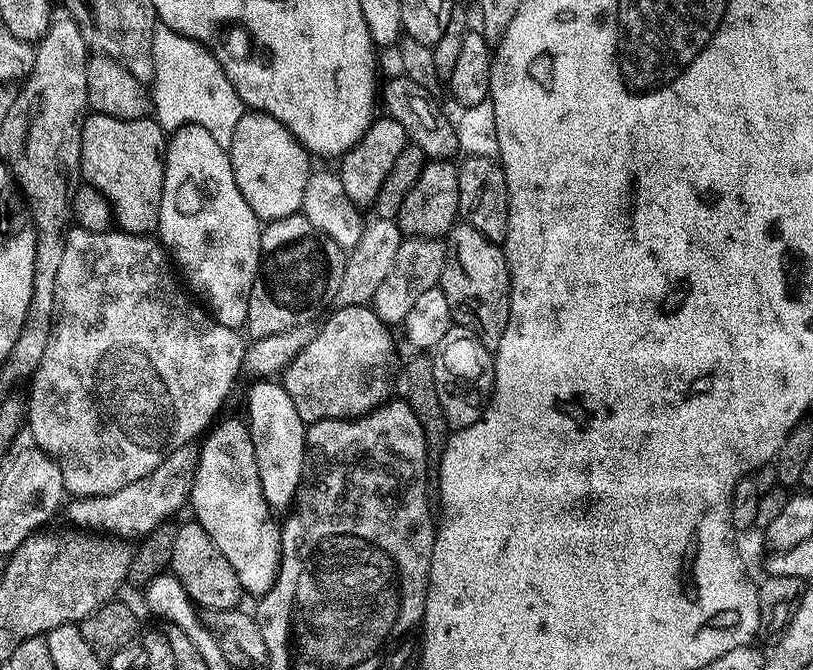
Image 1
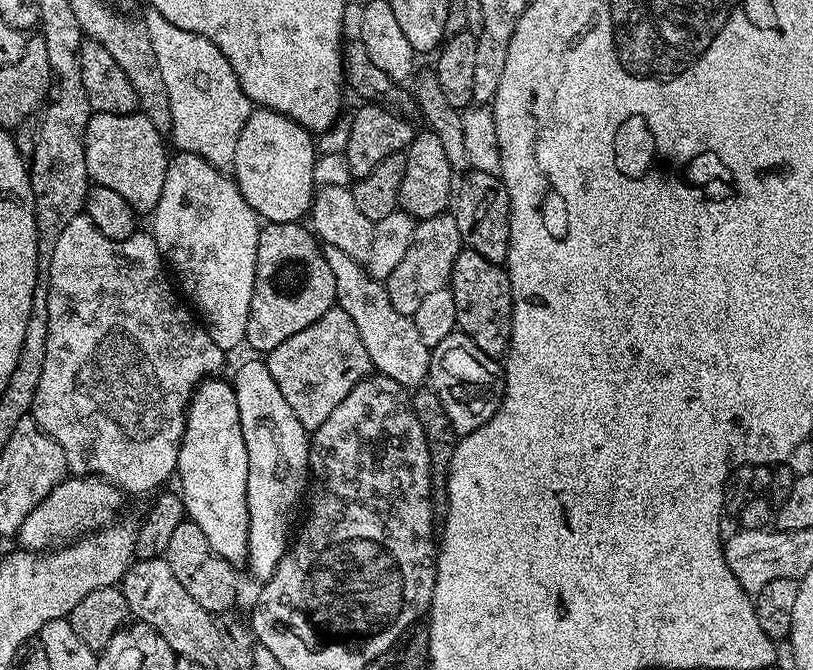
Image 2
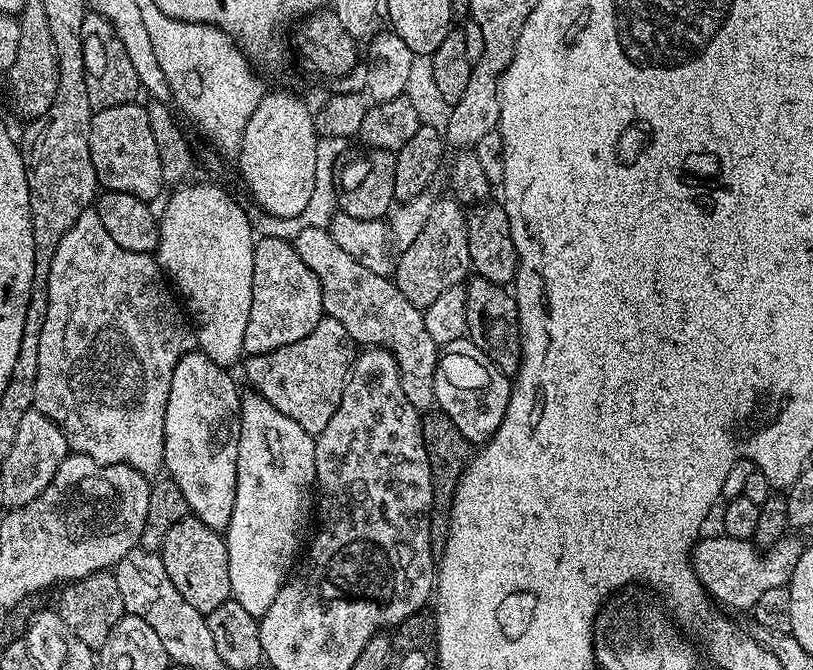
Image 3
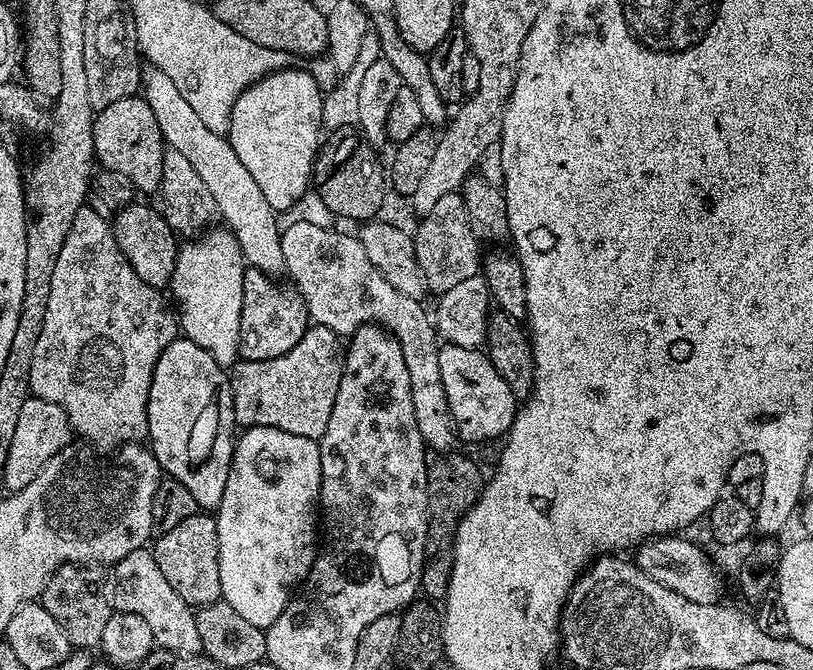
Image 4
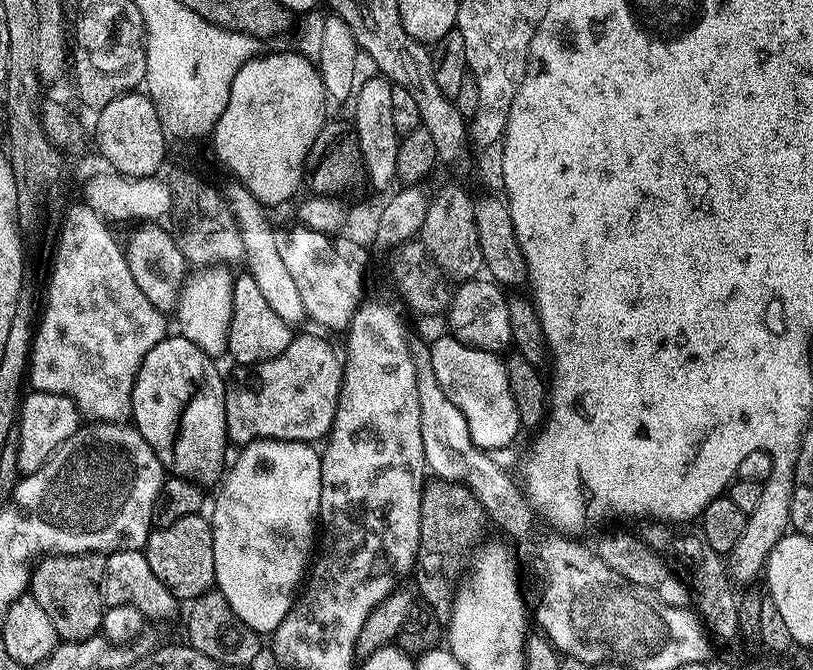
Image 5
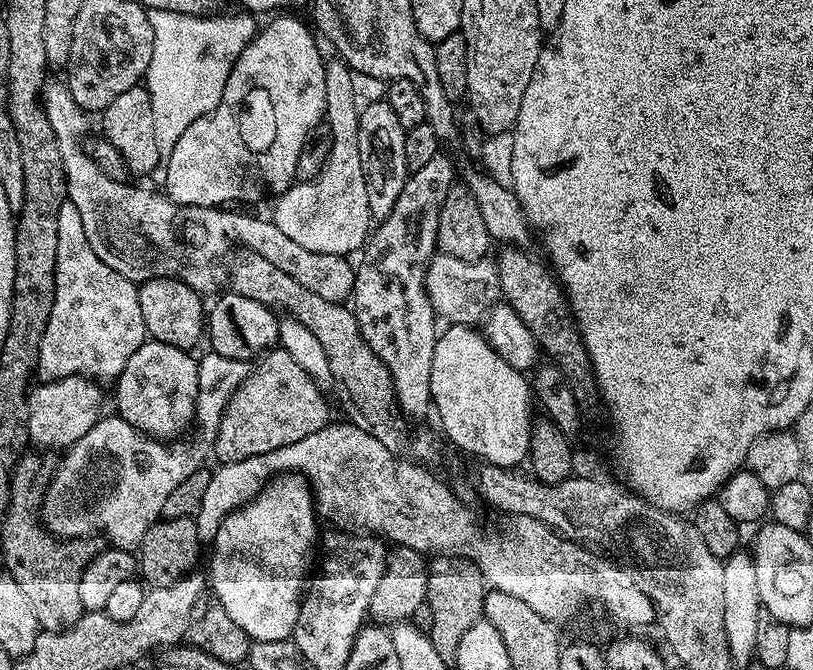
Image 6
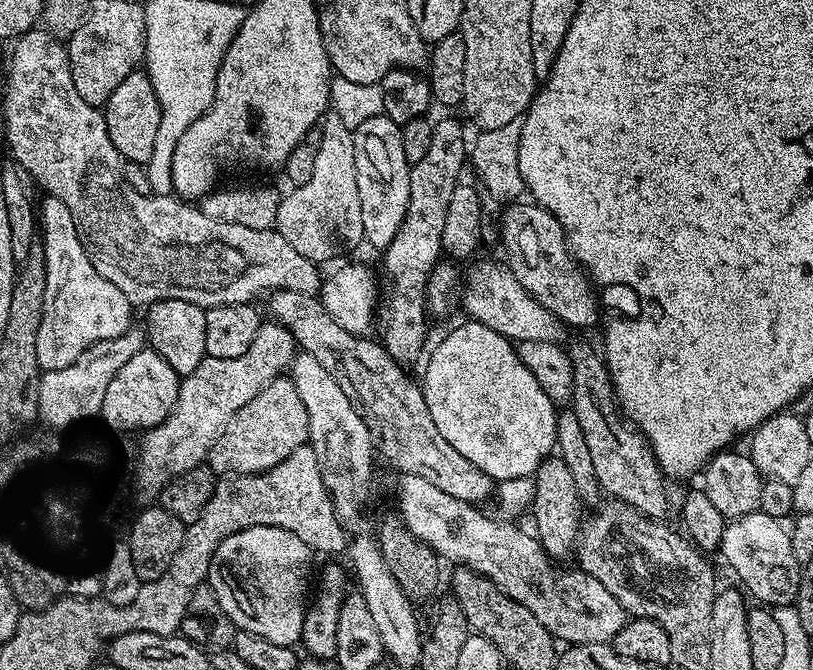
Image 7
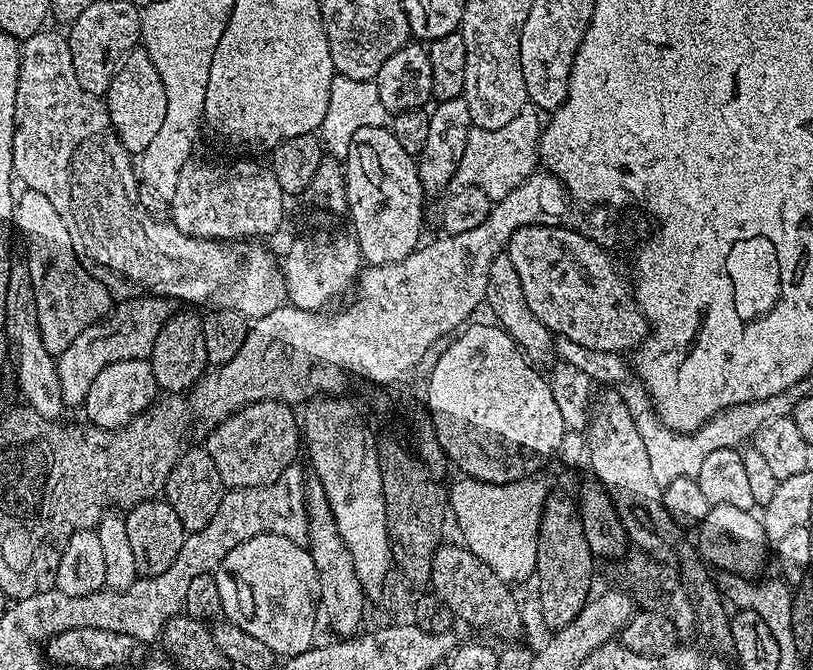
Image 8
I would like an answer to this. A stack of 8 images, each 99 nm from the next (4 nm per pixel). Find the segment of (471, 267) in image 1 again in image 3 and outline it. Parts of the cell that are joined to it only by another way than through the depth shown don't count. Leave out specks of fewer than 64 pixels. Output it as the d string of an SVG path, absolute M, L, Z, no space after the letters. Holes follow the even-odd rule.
M473 275L466 284L466 326L467 339L472 340L474 346L478 346L478 350L482 350L482 354L486 354L486 358L490 358L490 362L494 362L494 366L498 366L505 376L515 377L520 369L520 319L515 295L503 284L486 282L486 278Z

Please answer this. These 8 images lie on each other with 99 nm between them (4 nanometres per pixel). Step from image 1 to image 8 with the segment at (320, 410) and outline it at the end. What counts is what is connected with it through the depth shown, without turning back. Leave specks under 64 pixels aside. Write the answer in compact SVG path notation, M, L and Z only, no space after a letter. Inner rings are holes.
M259 400L241 408L233 416L227 416L221 424L215 425L206 441L210 458L214 458L214 466L218 466L218 474L222 478L225 489L257 488L272 484L283 476L287 468L293 467L296 447L302 444L302 428L293 405L283 404L281 400Z

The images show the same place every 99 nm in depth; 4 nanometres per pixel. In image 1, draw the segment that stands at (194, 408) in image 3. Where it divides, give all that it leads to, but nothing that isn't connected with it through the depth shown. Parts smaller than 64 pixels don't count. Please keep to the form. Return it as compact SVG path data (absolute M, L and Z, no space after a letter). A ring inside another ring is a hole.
M243 419L223 420L211 425L210 431L203 437L204 445L198 448L190 509L196 515L193 516L195 523L210 534L214 546L222 550L226 562L234 566L241 589L247 595L249 592L252 598L259 598L267 594L270 586L274 586L280 569L281 525L262 494L258 462L247 423Z

